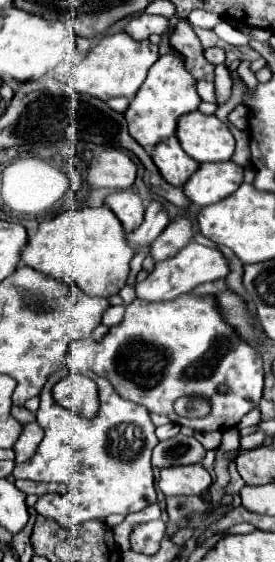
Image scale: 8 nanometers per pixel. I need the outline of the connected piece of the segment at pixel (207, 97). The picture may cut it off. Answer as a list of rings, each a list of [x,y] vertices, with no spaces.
[[[199,80],[199,82],[197,82],[197,92],[199,92],[199,96],[201,96],[203,102],[213,102],[213,104],[217,104],[217,96],[215,96],[215,86],[213,86],[213,82]]]

